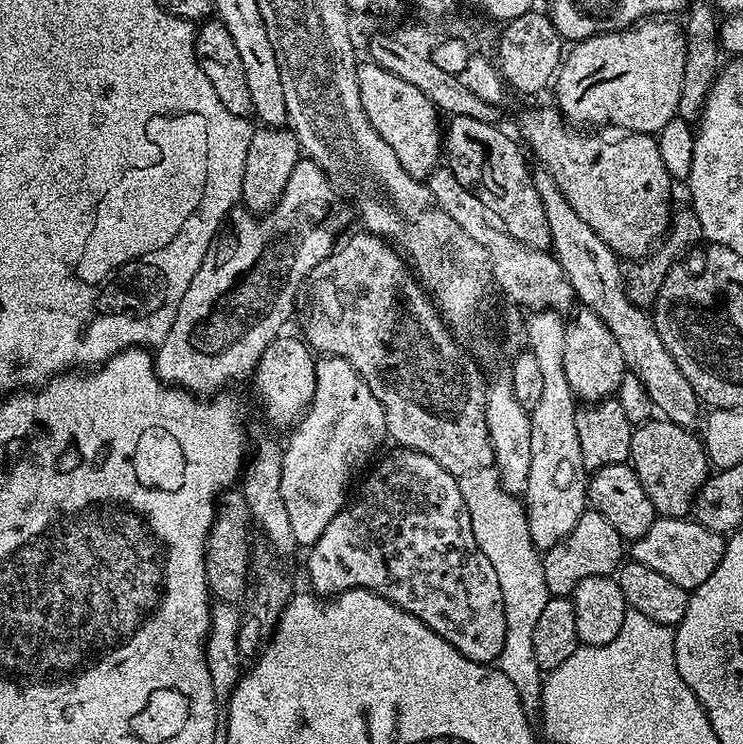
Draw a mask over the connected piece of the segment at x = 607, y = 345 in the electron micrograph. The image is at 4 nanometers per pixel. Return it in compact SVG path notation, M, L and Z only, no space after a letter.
M581 307L579 311L571 313L572 320L570 316L564 330L562 370L566 372L566 382L570 384L570 390L584 402L615 397L622 378L626 375L622 350L618 350L614 334L606 330L598 314L594 314L586 307Z

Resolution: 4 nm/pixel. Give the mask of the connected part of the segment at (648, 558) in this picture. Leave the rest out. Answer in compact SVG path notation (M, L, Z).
M662 516L648 526L642 538L631 541L630 556L635 563L650 566L650 570L658 570L658 574L666 574L670 582L689 590L702 586L714 570L718 570L718 562L722 562L722 554L726 540L721 533L706 530L694 518L683 516Z

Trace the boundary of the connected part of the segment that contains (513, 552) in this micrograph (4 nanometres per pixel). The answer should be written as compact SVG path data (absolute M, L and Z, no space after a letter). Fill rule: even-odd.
M495 467L474 470L474 474L459 477L459 481L478 550L490 558L490 566L494 566L502 586L502 602L506 610L506 642L502 646L498 667L502 674L506 674L506 678L510 678L510 682L514 682L514 690L518 690L524 713L529 718L536 718L540 715L542 673L538 662L534 662L534 626L550 599L546 590L544 562L541 553L532 545L523 505L502 486Z

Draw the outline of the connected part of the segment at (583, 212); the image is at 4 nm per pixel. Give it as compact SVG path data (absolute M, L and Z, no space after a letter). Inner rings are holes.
M538 108L528 111L520 122L523 138L545 168L558 183L562 194L578 216L614 252L624 260L643 259L668 231L672 221L672 184L674 178L666 170L657 139L649 133L627 133L616 140L604 140L598 136L582 134L561 115L558 108Z

